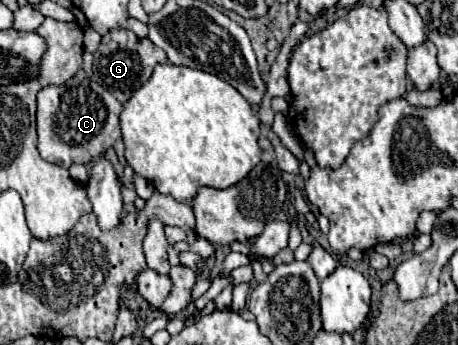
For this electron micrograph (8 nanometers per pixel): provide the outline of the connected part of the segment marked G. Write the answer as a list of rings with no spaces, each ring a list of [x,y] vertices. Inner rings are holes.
[[[126,30],[124,32],[124,40],[120,42],[108,42],[100,44],[98,50],[94,52],[94,80],[108,92],[112,92],[112,96],[116,96],[116,100],[120,100],[122,104],[128,100],[128,96],[132,96],[132,92],[136,92],[136,88],[140,88],[152,74],[152,68],[156,64],[164,64],[166,60],[166,52],[162,48],[156,48],[156,44],[152,44],[148,38],[138,38],[134,32]]]

